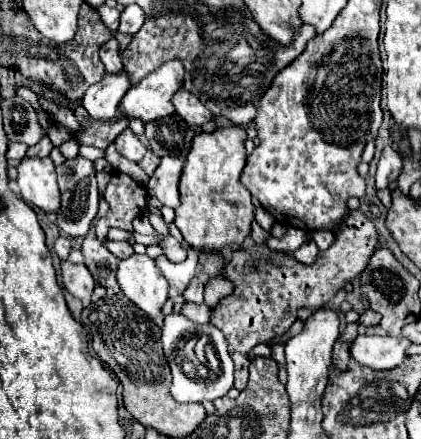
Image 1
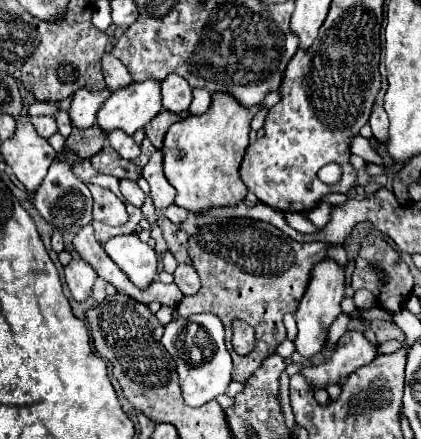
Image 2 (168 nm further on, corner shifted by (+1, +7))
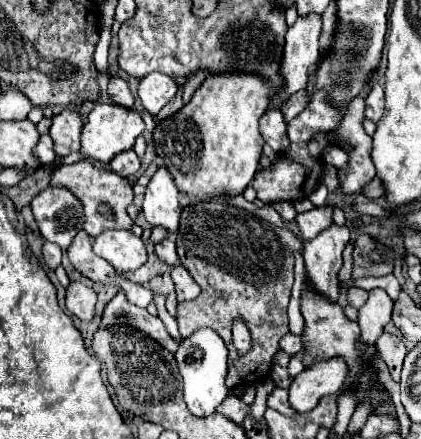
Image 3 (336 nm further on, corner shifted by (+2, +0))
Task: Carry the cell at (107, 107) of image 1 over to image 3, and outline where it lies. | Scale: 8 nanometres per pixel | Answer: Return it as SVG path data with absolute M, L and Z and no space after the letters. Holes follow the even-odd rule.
M64 109L62 113L54 115L50 137L54 141L56 157L66 157L72 151L80 149L80 133L82 133L82 117L78 111Z

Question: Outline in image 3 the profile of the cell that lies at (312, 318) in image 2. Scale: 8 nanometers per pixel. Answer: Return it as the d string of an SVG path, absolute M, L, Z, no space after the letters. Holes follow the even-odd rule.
M332 223L314 239L306 239L302 255L306 261L306 279L312 289L326 295L330 301L338 299L338 269L342 267L342 251L350 241L348 227Z

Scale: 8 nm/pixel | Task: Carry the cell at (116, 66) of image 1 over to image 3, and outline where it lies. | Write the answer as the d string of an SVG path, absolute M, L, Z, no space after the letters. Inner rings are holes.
M110 77L108 95L116 105L122 105L122 107L128 107L128 109L134 105L134 95L130 93L128 83L124 79L120 79L120 77Z

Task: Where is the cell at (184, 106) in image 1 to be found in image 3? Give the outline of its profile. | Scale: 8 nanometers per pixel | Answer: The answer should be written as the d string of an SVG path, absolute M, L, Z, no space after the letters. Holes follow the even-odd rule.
M150 73L138 81L138 97L142 101L142 107L152 117L156 117L160 113L160 109L170 99L174 99L176 91L178 91L176 81L164 73Z

